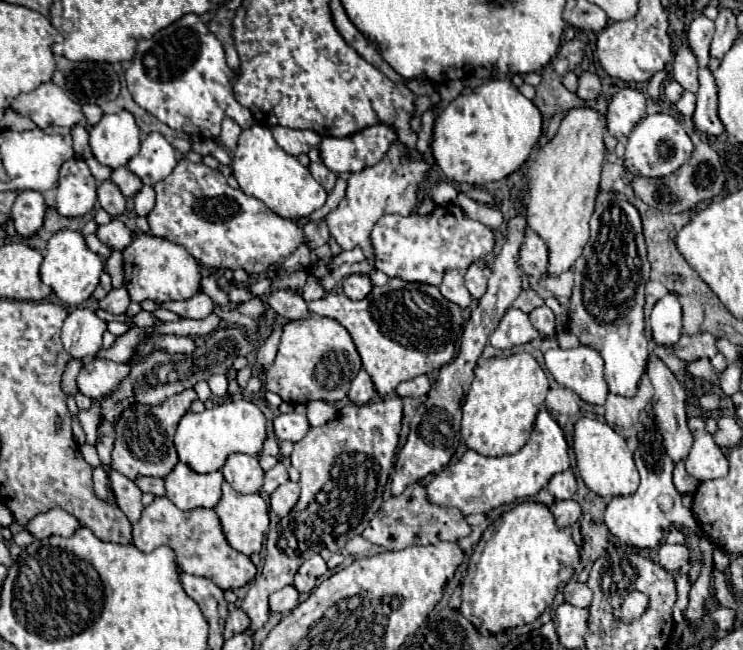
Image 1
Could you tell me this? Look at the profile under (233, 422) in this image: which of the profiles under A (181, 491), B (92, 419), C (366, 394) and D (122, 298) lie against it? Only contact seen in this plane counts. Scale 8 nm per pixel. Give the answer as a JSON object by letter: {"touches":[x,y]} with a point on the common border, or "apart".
{"A":{"touches":[196,471]},"B":"apart","C":"apart","D":"apart"}

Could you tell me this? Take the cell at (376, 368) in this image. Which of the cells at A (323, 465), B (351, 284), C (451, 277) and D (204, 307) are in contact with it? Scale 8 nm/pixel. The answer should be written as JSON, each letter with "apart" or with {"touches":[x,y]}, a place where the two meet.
{"A":{"touches":[387,396]},"B":{"touches":[358,299]},"C":{"touches":[450,300]},"D":"apart"}

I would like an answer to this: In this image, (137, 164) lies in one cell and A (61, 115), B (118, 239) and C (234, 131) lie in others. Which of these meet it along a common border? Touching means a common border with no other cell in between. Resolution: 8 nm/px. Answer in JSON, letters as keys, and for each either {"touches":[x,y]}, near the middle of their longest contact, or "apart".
{"A":"apart","B":"apart","C":"apart"}

